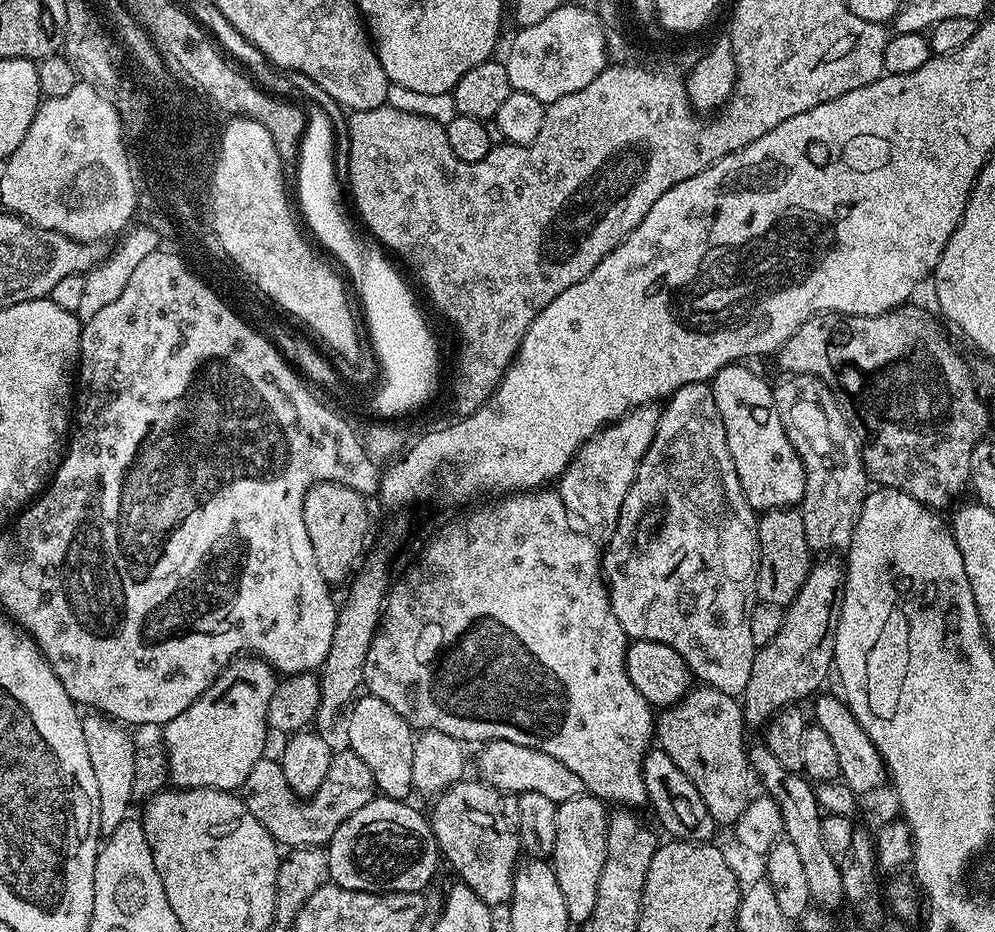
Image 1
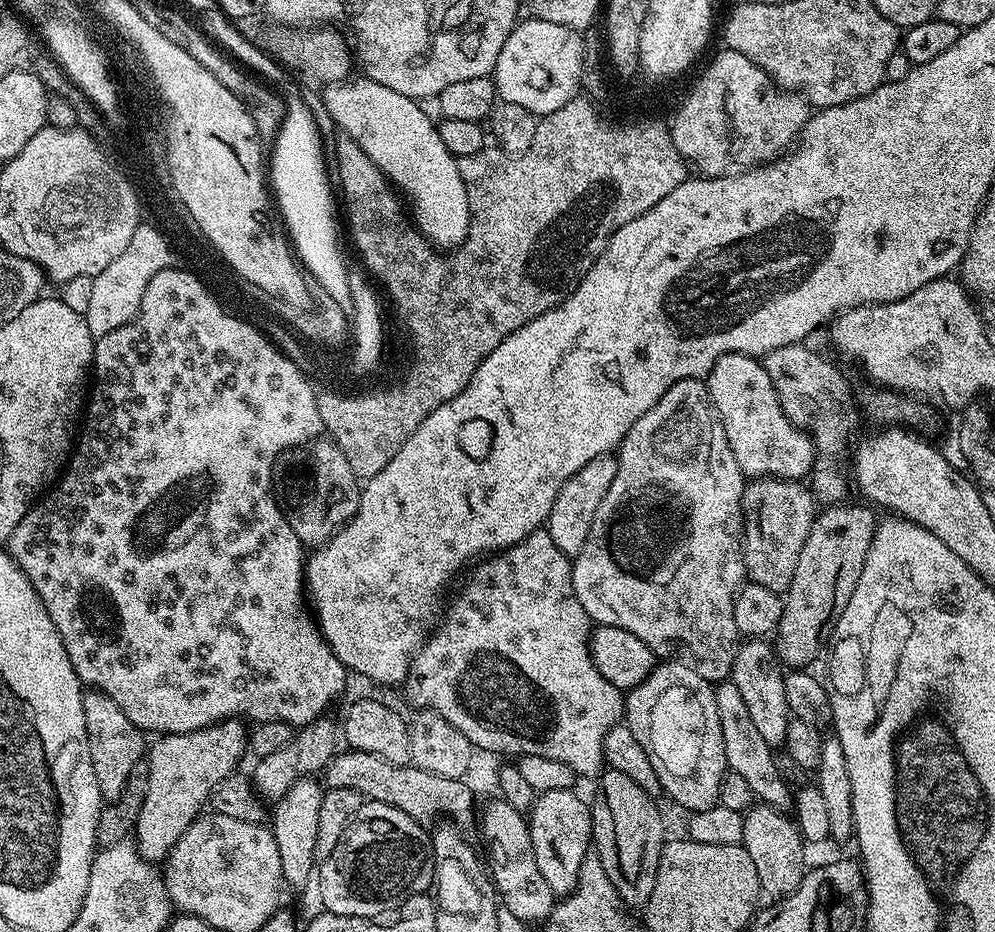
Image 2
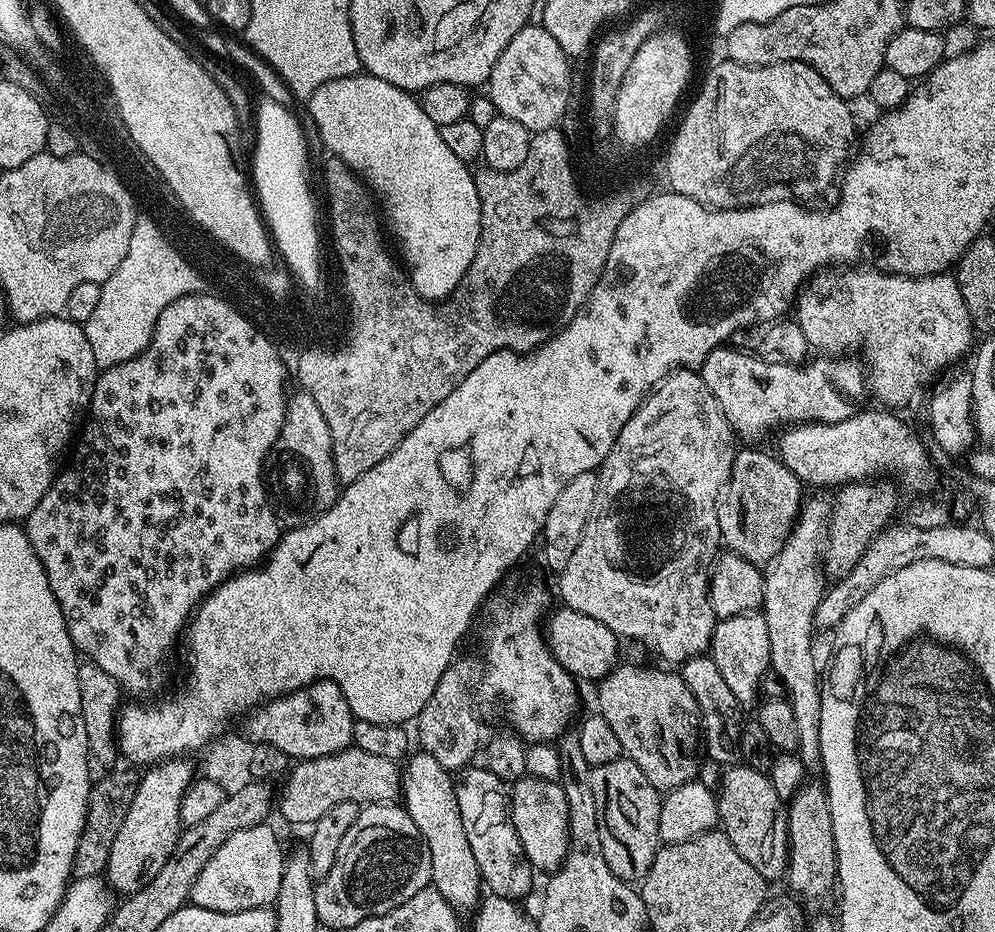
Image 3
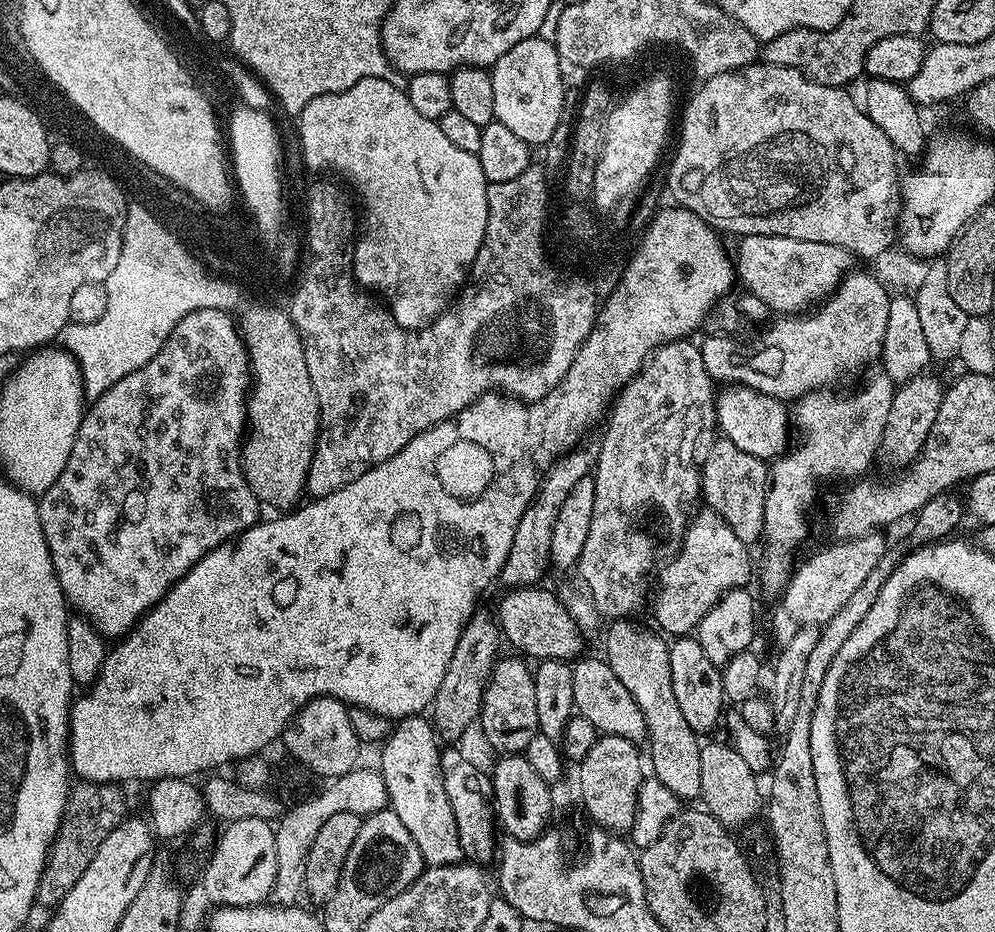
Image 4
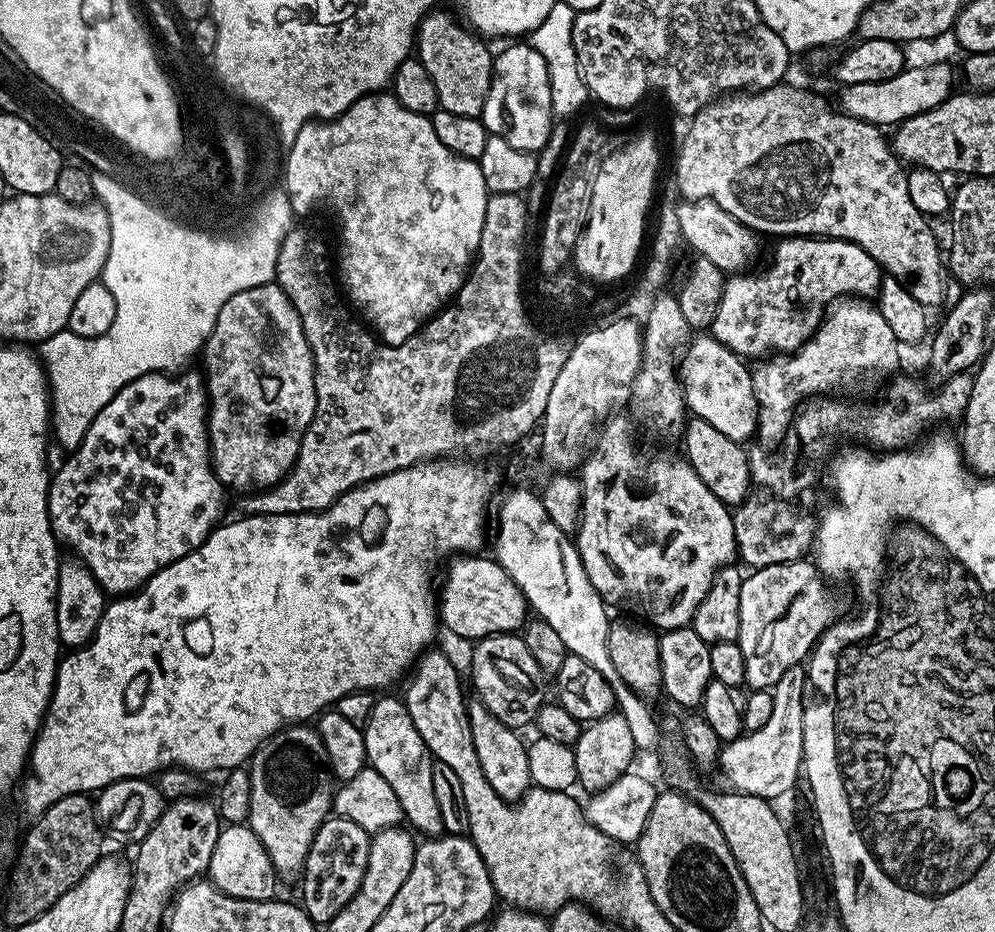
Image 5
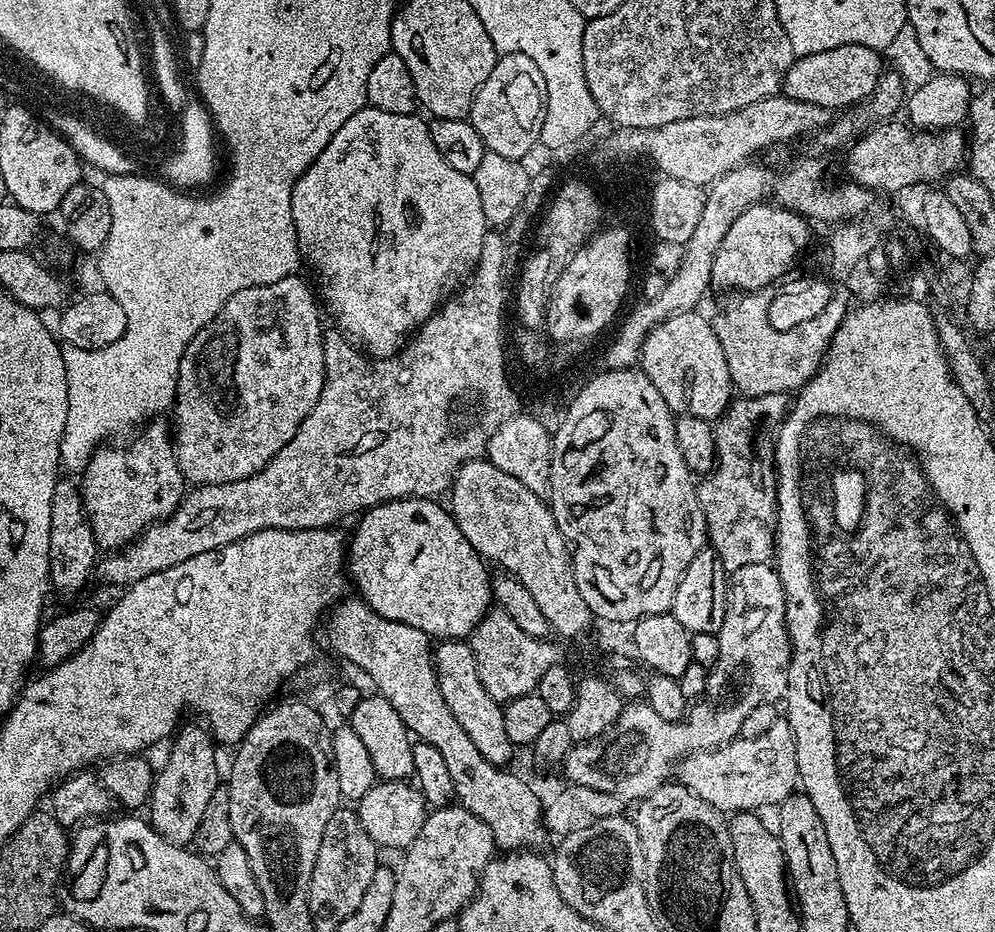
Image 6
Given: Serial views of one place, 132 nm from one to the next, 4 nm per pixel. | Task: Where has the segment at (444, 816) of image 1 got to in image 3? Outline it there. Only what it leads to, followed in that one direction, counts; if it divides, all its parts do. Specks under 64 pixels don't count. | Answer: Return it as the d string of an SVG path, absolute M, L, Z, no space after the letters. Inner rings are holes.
M349 746L329 756L293 763L284 782L278 788L278 816L280 812L281 818L292 824L311 826L318 818L322 818L322 814L326 814L326 810L334 810L338 802L354 802L361 806L393 803L402 792L402 768L395 760L378 758L374 754L366 754L366 750Z

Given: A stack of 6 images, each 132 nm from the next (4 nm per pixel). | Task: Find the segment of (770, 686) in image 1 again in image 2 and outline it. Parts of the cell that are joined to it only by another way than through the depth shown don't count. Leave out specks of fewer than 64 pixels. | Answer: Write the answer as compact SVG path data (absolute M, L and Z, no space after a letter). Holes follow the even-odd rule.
M841 502L825 507L817 515L816 520L810 526L810 534L806 534L802 554L798 554L798 567L794 569L794 582L790 582L788 591L783 593L784 609L780 625L776 627L774 633L774 647L781 665L789 669L803 669L823 648L825 651L826 641L836 631L838 618L842 610L846 610L846 602L850 602L850 594L854 594L854 586L858 586L858 578L862 578L862 566L866 566L866 554L870 550L870 542L876 533L878 516L871 512L873 509L867 503L852 503Z

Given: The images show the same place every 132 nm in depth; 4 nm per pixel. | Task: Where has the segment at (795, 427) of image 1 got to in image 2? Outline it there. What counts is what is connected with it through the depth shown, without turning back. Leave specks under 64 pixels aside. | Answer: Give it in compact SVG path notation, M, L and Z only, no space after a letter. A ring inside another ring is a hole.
M801 342L779 347L764 356L762 363L774 384L783 413L796 428L805 430L815 446L815 462L810 473L813 497L821 505L831 506L849 499L850 476L846 471L848 442L860 414L854 392L852 396L850 384L843 372L808 346Z

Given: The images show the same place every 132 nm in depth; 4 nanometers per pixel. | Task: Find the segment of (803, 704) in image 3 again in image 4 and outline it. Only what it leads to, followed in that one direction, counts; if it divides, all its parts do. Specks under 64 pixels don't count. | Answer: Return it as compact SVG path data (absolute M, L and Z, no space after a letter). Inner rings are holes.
M885 374L872 376L857 392L843 396L840 390L821 390L801 396L794 404L794 424L800 427L804 441L770 464L770 483L764 507L764 535L768 540L764 565L759 565L758 580L768 592L783 593L792 577L792 555L808 536L808 511L816 500L816 491L827 480L851 482L863 477L877 459L890 404L897 385Z

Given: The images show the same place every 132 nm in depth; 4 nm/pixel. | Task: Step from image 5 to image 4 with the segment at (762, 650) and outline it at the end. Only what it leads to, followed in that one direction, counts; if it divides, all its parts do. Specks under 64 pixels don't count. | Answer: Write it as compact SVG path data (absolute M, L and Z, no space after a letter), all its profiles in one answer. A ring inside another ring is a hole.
M879 531L866 534L862 538L853 540L840 540L829 543L829 548L816 552L804 565L793 571L788 585L784 587L776 609L772 612L772 636L777 640L777 645L788 644L794 634L803 628L823 626L838 614L838 610L862 586L862 581L874 570L878 558L882 558L886 547Z

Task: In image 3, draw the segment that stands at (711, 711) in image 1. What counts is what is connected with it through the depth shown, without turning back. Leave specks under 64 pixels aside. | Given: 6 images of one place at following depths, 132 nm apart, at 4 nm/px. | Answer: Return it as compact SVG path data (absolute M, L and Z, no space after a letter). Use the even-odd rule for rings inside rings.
M621 663L619 666L613 668L609 676L604 677L599 681L596 692L596 700L600 703L598 714L602 718L606 718L606 722L610 726L610 730L614 730L614 734L618 734L618 742L620 743L620 751L629 760L633 760L638 766L638 770L642 770L642 774L646 774L646 778L650 778L650 782L658 790L667 790L670 788L677 788L683 784L691 784L697 779L696 776L696 748L698 752L698 745L702 740L702 733L700 730L700 711L698 710L698 702L694 698L694 694L690 690L690 686L686 686L686 682L680 676L679 671L668 670L672 672L663 672L660 668L635 668L632 664Z

